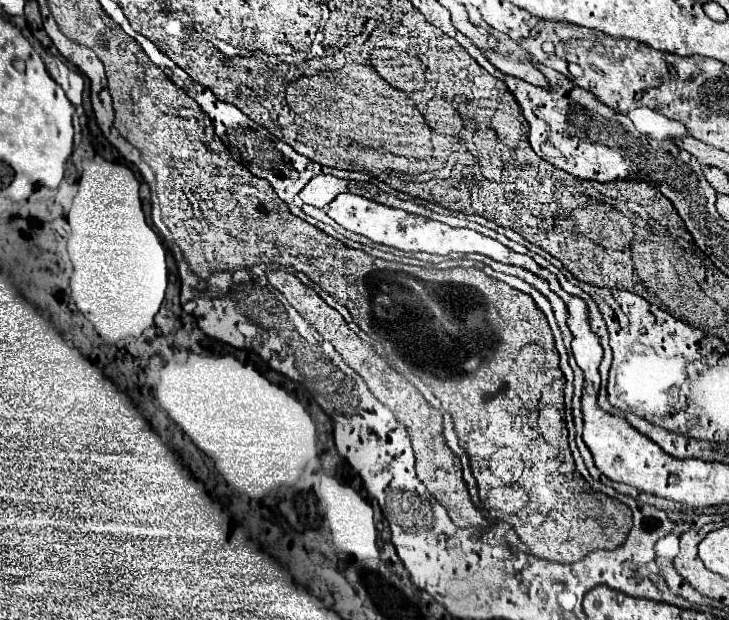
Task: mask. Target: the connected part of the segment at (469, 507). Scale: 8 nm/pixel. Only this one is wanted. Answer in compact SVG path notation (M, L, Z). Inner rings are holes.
M267 270L265 272L267 280L287 298L287 302L325 338L329 340L335 350L341 354L341 358L353 368L357 370L369 390L389 408L395 412L395 416L407 426L407 432L411 436L411 444L413 444L413 450L415 450L415 458L417 458L417 478L427 486L427 490L431 492L431 496L447 508L449 512L449 518L461 526L461 528L469 528L469 526L481 526L481 528L491 528L493 524L475 508L475 504L471 502L471 496L469 496L469 490L467 490L467 484L463 480L463 468L461 468L461 460L459 458L453 458L453 452L451 448L447 446L445 438L443 438L443 412L441 410L435 410L433 406L429 406L429 402L423 398L423 394L415 388L415 384L405 378L403 374L395 372L377 352L375 348L365 342L363 338L359 338L355 332L349 330L349 326L345 324L343 316L333 310L331 306L327 306L319 294L305 286L299 278L295 278L293 274L285 272L285 270Z

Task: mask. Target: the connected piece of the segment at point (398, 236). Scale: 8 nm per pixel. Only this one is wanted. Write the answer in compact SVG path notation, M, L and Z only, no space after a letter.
M339 194L327 208L325 208L327 216L333 218L339 226L343 226L349 232L367 236L371 242L375 244L383 244L389 248L397 248L403 252L427 252L427 254L441 254L447 256L451 252L459 252L459 254L469 254L469 252L477 252L483 254L491 260L497 260L501 264L511 264L511 266L521 266L529 272L533 272L535 276L543 278L545 282L549 282L549 288L555 288L555 280L551 280L551 276L547 276L545 268L535 268L535 260L527 254L517 254L513 250L509 250L507 246L503 246L501 242L487 238L475 230L469 228L451 228L443 222L435 222L423 216L415 216L409 214L405 210L395 210L383 204L377 204L373 200L367 200L363 196L355 196L355 194Z

